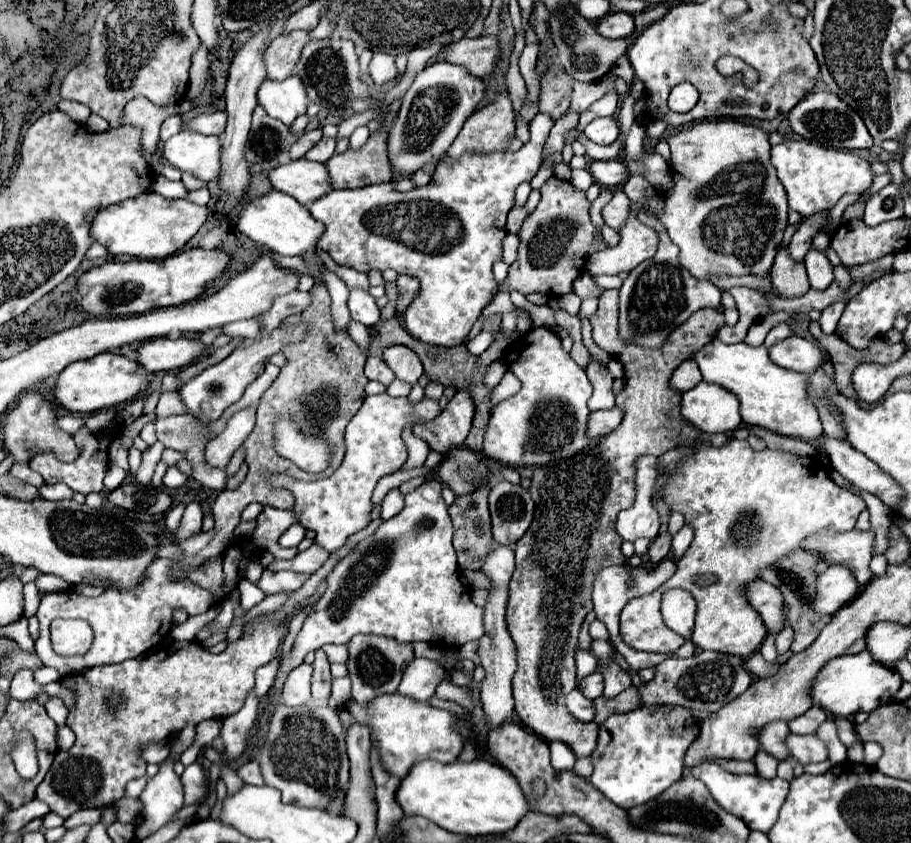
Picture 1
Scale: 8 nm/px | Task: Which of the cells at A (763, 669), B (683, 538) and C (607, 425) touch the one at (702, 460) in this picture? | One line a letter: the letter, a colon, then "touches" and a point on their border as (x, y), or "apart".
A: touches (751, 655)
B: touches (691, 541)
C: apart

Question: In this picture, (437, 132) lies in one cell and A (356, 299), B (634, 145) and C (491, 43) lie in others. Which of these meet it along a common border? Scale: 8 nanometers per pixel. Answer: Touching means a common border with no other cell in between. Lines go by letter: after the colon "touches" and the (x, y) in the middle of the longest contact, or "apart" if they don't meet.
A: apart
B: apart
C: touches (462, 66)

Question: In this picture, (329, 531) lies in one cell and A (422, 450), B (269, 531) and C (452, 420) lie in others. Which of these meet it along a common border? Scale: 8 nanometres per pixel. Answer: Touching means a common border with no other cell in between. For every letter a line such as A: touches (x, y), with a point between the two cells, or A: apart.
A: touches (405, 442)
B: touches (295, 515)
C: touches (428, 420)

